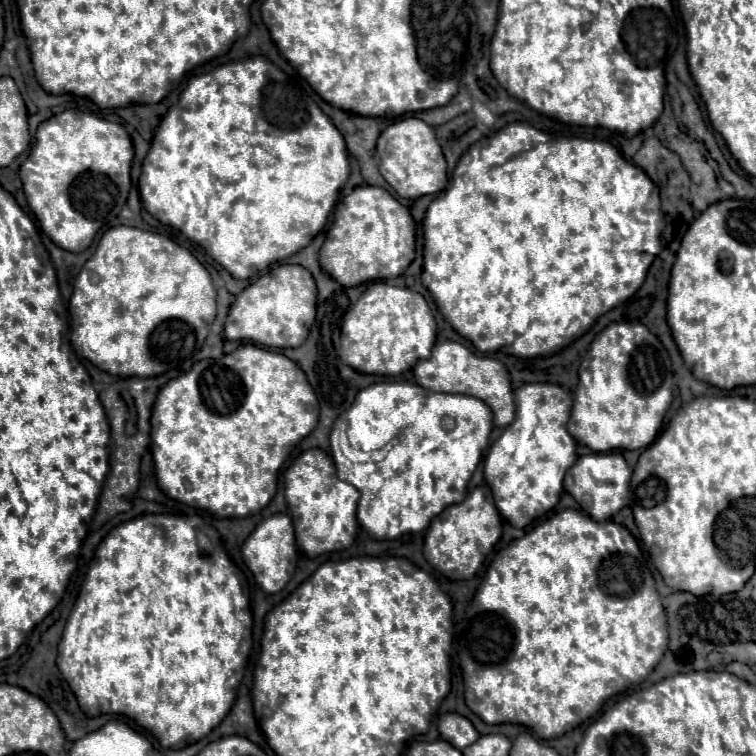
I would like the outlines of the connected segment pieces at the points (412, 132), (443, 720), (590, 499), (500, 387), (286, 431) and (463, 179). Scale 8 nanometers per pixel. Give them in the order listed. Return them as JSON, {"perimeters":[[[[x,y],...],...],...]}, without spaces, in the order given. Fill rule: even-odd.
{"perimeters":[[[[406,117],[398,123],[392,123],[378,139],[378,157],[382,177],[394,187],[400,197],[418,199],[422,195],[442,191],[448,183],[446,159],[436,141],[434,129],[422,119]]],[[[458,713],[442,715],[438,721],[438,731],[440,731],[440,737],[444,741],[450,741],[456,749],[464,749],[466,745],[472,745],[480,737],[474,725]]],[[[590,453],[580,457],[566,473],[564,487],[580,503],[580,507],[596,521],[606,521],[630,503],[632,469],[620,453]]],[[[456,341],[436,343],[432,349],[432,355],[416,363],[414,377],[418,385],[430,391],[462,393],[462,395],[472,395],[482,399],[492,409],[496,427],[508,427],[510,421],[514,421],[514,397],[512,397],[512,387],[510,387],[510,377],[506,367],[492,357],[476,355],[462,343],[456,343]]],[[[242,345],[220,359],[198,361],[192,371],[168,381],[156,397],[150,423],[158,487],[174,501],[218,517],[236,519],[248,517],[248,513],[260,513],[270,503],[288,449],[304,439],[318,423],[318,399],[306,375],[292,359],[256,345]],[[260,473],[266,473],[268,479],[260,479]]],[[[512,123],[498,131],[492,137],[484,137],[474,143],[458,161],[452,173],[452,187],[440,193],[426,209],[423,220],[424,252],[422,283],[432,293],[434,301],[446,321],[466,339],[474,343],[476,349],[490,353],[490,351],[504,351],[508,355],[516,355],[522,359],[542,357],[556,353],[568,347],[574,339],[582,337],[594,321],[608,313],[610,309],[630,300],[642,286],[648,268],[662,250],[663,213],[660,209],[658,187],[646,177],[646,173],[626,161],[618,149],[608,141],[594,141],[594,139],[554,137],[544,131],[534,129],[526,123]]]]}

